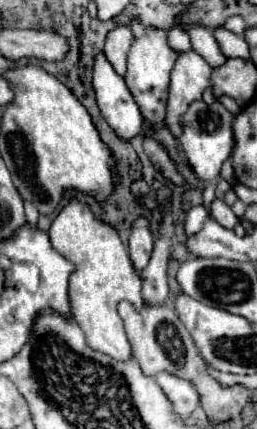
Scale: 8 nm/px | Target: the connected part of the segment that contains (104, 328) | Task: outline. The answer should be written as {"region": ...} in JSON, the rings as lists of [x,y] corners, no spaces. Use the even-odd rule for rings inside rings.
{"region":[[[71,199],[53,219],[47,235],[53,249],[75,265],[75,271],[69,277],[71,317],[77,319],[85,331],[89,347],[117,361],[129,359],[131,345],[123,329],[123,319],[117,315],[117,303],[125,299],[135,307],[141,307],[143,299],[139,273],[129,263],[127,247],[121,243],[117,231],[109,223],[97,219],[87,203]]]}

